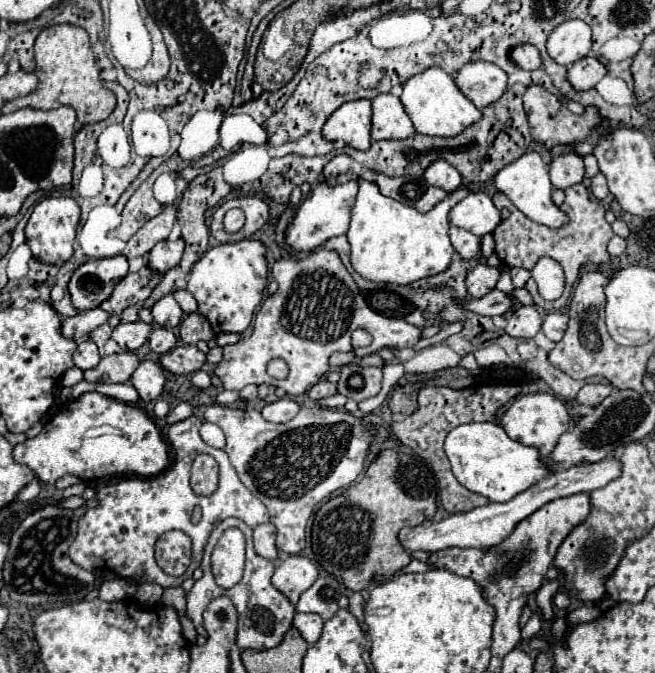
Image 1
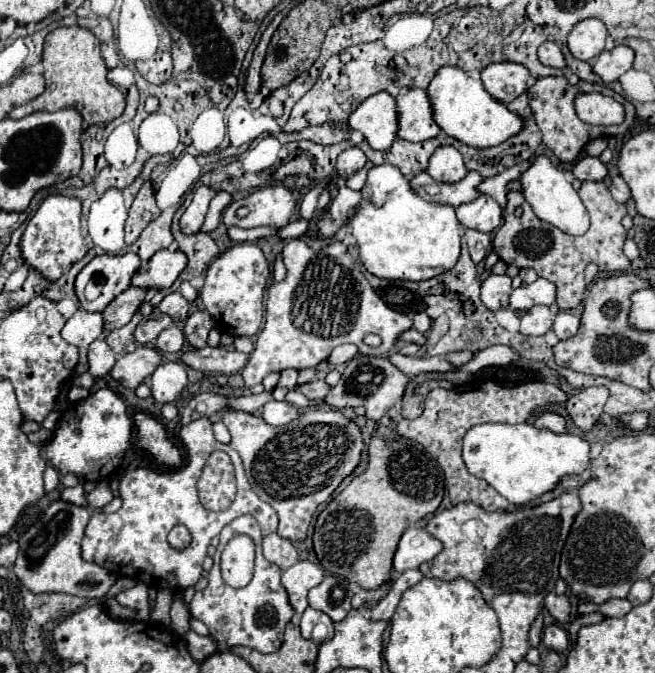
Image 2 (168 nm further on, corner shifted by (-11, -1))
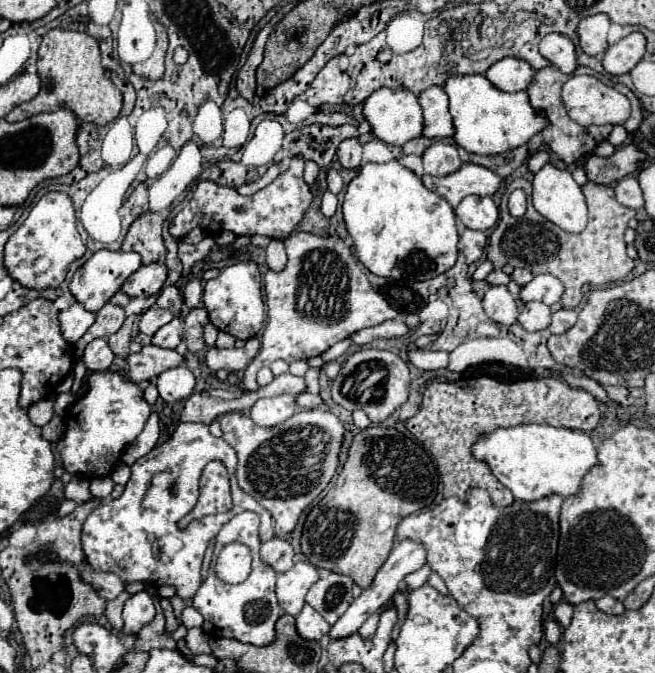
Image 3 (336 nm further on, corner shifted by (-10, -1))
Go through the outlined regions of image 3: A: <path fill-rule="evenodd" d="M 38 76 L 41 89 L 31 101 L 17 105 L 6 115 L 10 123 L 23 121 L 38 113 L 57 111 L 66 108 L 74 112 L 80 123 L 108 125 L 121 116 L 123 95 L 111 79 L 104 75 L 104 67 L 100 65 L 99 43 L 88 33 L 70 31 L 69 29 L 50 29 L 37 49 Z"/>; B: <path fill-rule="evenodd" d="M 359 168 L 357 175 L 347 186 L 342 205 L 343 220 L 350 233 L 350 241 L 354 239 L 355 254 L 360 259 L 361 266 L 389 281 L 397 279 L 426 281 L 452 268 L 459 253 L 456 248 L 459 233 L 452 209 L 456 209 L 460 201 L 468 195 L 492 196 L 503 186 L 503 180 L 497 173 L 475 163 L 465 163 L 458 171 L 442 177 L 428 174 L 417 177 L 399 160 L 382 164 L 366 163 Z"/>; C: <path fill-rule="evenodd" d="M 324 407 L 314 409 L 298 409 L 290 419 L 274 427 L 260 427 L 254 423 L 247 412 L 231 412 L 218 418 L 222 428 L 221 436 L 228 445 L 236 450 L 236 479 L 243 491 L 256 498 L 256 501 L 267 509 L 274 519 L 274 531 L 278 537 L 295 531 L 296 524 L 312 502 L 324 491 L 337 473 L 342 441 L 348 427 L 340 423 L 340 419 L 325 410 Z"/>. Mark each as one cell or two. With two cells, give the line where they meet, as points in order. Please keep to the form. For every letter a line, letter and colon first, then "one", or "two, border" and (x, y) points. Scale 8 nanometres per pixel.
A: one
B: two, border (421, 177), (421, 182), (427, 188), (439, 194), (452, 208)
C: one

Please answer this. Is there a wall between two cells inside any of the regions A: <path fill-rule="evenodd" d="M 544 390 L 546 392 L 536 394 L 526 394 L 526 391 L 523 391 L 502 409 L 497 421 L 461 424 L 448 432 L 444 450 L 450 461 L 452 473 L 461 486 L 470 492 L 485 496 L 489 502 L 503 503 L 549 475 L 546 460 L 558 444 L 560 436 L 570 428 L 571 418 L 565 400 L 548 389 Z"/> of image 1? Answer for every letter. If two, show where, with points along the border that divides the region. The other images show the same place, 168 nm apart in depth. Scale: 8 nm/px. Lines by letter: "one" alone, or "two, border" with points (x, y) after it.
A: two, border (497, 421), (511, 439), (534, 447), (539, 457), (545, 460)

